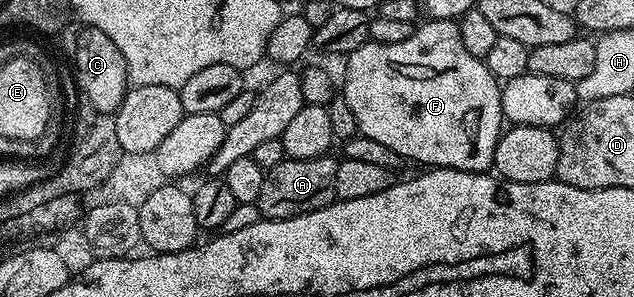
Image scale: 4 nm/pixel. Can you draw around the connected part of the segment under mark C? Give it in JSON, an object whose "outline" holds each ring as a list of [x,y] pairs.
{"outline":[[[73,21],[61,32],[59,42],[65,46],[65,55],[73,66],[73,79],[77,82],[82,97],[97,110],[97,113],[116,112],[131,84],[127,73],[127,61],[123,61],[123,53],[119,53],[115,41],[111,41],[111,37],[107,37],[107,33],[102,33],[100,29]]]}

